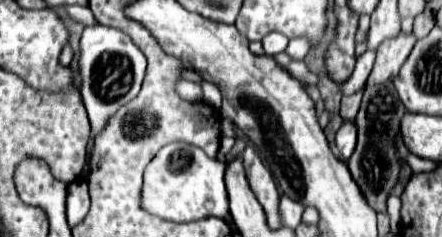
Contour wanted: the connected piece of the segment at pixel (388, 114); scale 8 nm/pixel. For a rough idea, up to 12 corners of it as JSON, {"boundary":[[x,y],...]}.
{"boundary":[[400,32],[378,46],[356,116],[352,178],[374,210],[396,184],[394,138],[404,106],[394,90],[416,44]]}

